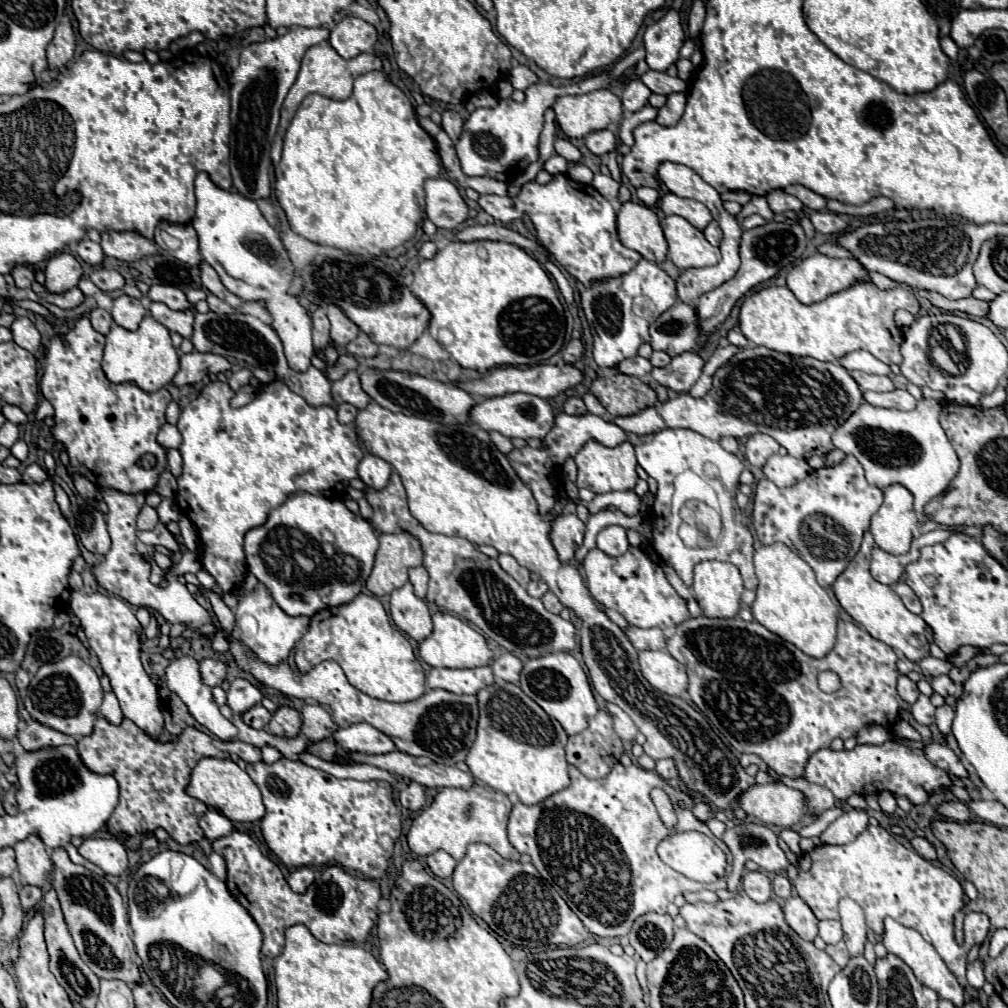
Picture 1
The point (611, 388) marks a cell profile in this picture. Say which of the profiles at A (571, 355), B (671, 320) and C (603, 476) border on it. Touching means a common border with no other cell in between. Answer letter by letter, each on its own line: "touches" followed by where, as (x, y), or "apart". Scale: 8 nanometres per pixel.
A: apart
B: apart
C: apart

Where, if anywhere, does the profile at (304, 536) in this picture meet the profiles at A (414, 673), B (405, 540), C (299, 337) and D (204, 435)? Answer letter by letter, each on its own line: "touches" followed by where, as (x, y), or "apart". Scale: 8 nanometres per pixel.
A: touches (337, 605)
B: touches (373, 562)
C: apart
D: touches (286, 499)

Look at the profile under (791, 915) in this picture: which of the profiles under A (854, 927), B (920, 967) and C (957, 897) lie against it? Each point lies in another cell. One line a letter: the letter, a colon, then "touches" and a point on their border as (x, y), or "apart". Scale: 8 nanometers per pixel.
A: apart
B: apart
C: touches (807, 905)

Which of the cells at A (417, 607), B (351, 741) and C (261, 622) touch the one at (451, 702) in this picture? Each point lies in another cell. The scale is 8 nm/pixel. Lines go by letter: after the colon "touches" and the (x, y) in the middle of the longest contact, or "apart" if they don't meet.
A: apart
B: touches (373, 727)
C: touches (266, 663)

